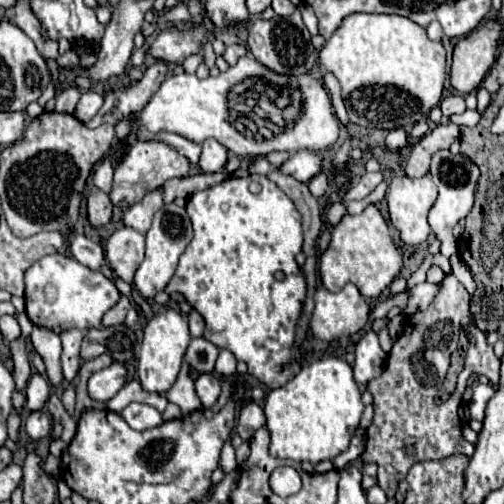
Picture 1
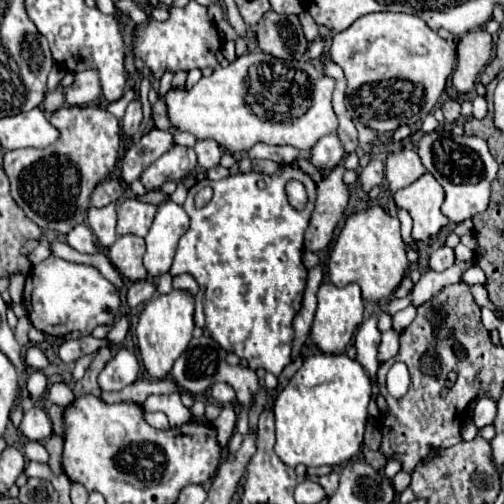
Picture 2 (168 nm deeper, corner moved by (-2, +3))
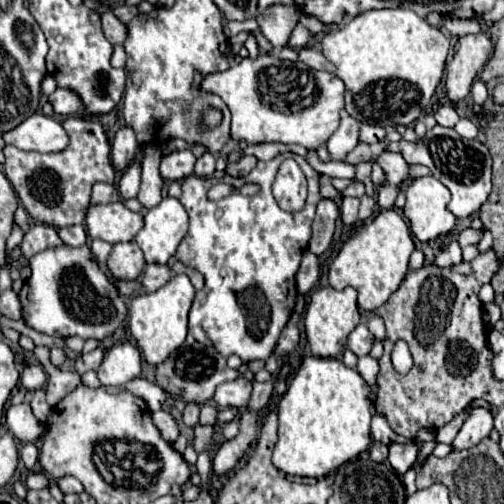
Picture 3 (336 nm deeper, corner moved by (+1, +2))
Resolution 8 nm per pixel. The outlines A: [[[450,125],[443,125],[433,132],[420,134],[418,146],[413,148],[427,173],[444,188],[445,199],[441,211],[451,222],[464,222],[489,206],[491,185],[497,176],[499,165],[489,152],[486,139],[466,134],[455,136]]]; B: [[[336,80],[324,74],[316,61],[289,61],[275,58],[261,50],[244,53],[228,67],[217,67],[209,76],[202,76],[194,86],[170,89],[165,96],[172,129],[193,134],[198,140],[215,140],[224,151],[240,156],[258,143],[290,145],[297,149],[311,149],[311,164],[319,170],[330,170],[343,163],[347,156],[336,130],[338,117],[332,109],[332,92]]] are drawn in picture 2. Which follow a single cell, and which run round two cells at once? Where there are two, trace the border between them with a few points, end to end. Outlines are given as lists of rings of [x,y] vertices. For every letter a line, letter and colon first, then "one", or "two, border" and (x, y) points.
A: one
B: two, border (335, 131), (324, 135), (310, 148)

